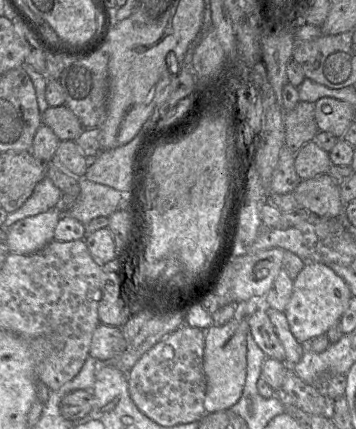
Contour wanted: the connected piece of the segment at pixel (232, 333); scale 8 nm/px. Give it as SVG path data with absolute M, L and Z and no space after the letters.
M250 299L235 304L233 317L224 325L211 325L205 330L203 370L206 378L204 407L206 413L227 410L240 399L247 376L247 332L249 319L262 305Z

